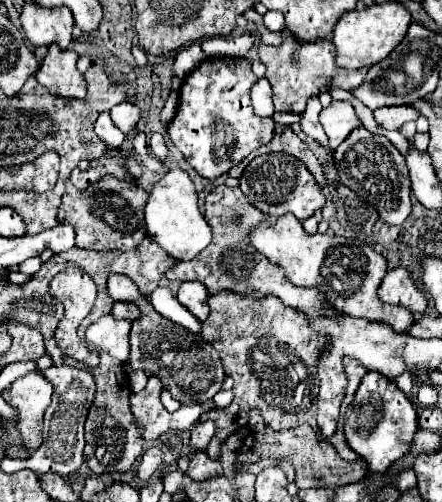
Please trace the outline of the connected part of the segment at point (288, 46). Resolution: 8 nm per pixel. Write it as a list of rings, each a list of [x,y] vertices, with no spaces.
[[[283,29],[285,41],[279,47],[271,47],[261,43],[259,45],[259,57],[267,67],[267,81],[271,83],[273,89],[273,105],[275,111],[293,111],[293,113],[303,113],[307,99],[311,95],[319,95],[323,89],[327,91],[329,87],[341,87],[341,89],[355,89],[363,83],[367,75],[367,67],[351,71],[343,69],[335,63],[335,45],[331,41],[319,41],[319,43],[297,43],[293,33],[289,29]]]

